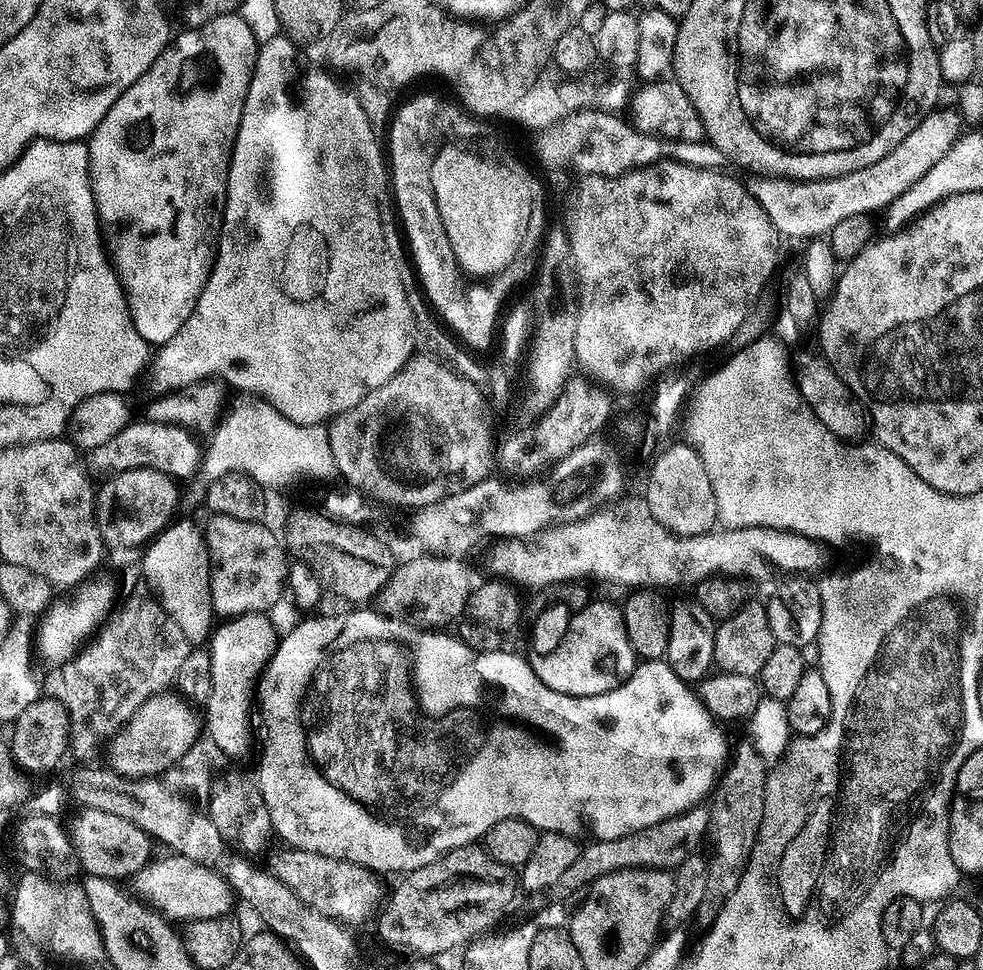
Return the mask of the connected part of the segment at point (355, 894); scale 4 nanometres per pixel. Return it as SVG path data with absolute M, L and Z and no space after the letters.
M285 847L272 860L270 871L282 883L290 886L298 898L308 908L318 910L318 914L329 916L345 926L364 924L381 911L386 900L386 888L380 885L381 877L364 868L361 864L346 862L338 858L330 858L326 854L318 854L315 850Z

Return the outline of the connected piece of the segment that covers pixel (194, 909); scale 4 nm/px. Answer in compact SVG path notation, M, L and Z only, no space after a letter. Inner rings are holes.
M164 855L168 856L162 857L161 860L149 859L148 864L135 872L130 880L133 890L137 892L135 895L149 909L155 910L172 922L216 918L229 915L233 911L231 909L232 900L234 901L232 887L215 870L202 866L198 862L190 862L190 858L185 856Z

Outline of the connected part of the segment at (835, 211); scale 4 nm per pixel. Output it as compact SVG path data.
M952 106L941 107L938 110L941 112L936 111L929 111L924 120L918 122L918 126L914 126L914 130L910 130L910 134L906 134L906 138L902 138L902 142L898 142L898 146L894 146L885 156L878 158L878 162L874 162L870 166L862 166L862 170L854 170L850 174L842 174L829 180L802 180L799 182L785 180L777 176L752 174L746 180L747 190L756 199L758 206L762 206L762 210L766 210L766 218L770 218L770 222L774 222L776 231L781 237L793 236L794 239L802 240L802 242L823 237L830 233L832 228L838 226L838 222L842 222L844 218L874 214L878 208L880 210L887 209L888 205L894 202L894 198L898 198L898 194L906 194L906 190L910 190L910 186L914 186L914 182L918 182L918 178L922 178L922 174L926 174L926 170L930 170L930 166L934 166L934 162L938 162L938 158L942 158L942 154L946 154L946 150L950 150L950 146L954 146L956 139L962 135L959 111Z

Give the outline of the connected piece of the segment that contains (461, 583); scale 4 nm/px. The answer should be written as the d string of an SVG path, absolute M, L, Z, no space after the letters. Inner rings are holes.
M419 555L413 560L406 561L405 564L397 563L393 567L390 578L374 597L375 607L380 615L388 616L392 620L404 620L406 624L412 624L416 628L447 629L449 627L447 624L455 625L465 615L468 595L472 593L474 582L468 578L463 559Z

